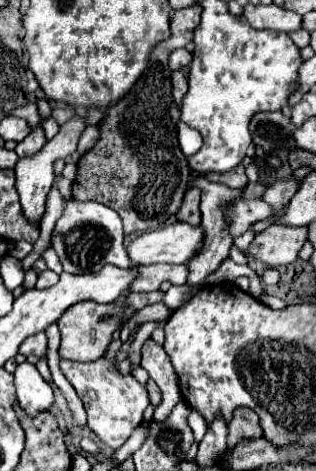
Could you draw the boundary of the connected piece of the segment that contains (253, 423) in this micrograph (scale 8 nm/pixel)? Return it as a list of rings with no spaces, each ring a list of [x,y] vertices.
[[[237,408],[233,412],[233,420],[229,422],[229,436],[227,436],[227,446],[233,448],[239,440],[245,438],[261,438],[263,430],[259,428],[259,418],[251,408]]]

